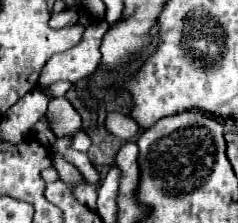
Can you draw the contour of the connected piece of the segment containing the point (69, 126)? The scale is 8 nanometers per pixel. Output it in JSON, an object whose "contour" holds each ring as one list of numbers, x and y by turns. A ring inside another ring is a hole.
{"contour":[[52,98,46,112,56,136,72,136,80,128,80,116,66,98]]}

